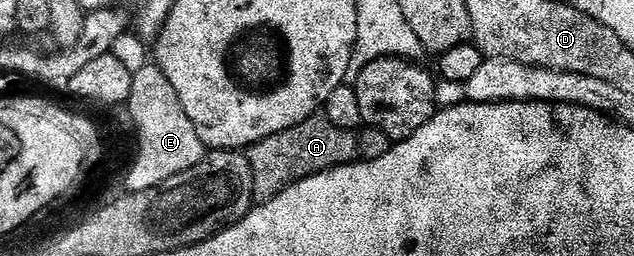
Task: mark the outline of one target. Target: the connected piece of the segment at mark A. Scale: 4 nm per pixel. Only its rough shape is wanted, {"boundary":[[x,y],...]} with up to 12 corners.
{"boundary":[[325,114],[246,149],[259,202],[356,163],[355,132]]}

